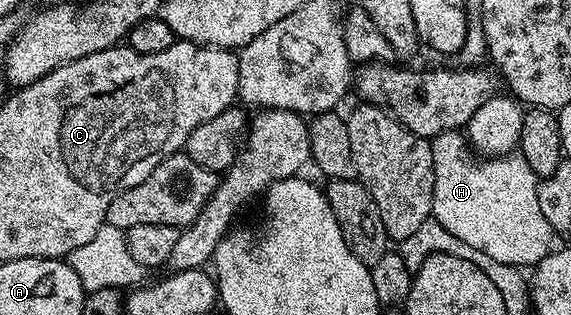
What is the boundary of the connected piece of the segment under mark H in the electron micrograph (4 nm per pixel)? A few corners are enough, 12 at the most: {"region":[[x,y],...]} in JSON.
{"region":[[431,139],[432,218],[491,259],[531,268],[554,246],[520,153]]}

